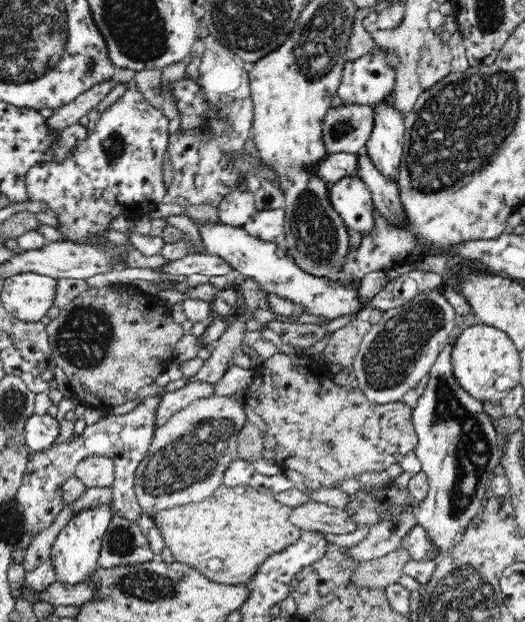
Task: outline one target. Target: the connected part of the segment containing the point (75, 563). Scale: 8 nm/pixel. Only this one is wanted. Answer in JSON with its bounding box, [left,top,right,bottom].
[51,503,115,584]

